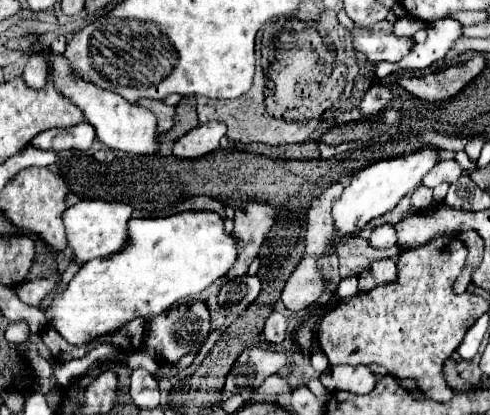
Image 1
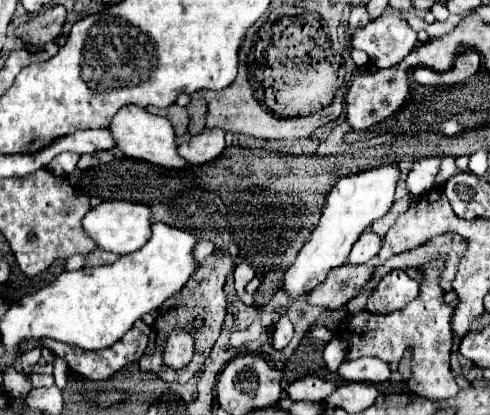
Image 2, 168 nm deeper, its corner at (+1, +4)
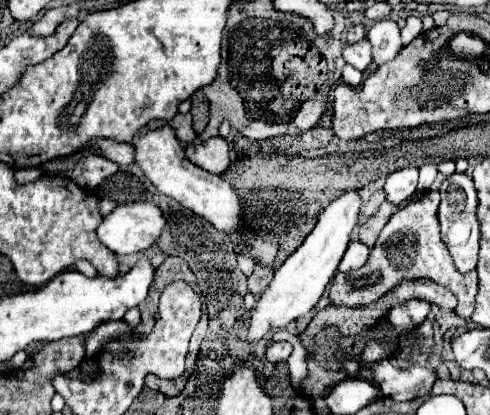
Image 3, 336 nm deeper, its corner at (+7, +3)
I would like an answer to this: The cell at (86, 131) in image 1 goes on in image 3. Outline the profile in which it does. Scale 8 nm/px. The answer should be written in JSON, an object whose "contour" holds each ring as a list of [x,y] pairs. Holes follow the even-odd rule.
{"contour":[[[104,142],[104,150],[98,150],[102,156],[106,156],[108,160],[124,166],[124,164],[134,164],[134,146],[128,144],[120,144],[120,146],[112,146],[112,142]]]}

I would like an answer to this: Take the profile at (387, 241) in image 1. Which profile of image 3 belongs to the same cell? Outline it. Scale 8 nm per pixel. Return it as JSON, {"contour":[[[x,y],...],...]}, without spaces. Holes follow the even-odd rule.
{"contour":[[[352,240],[348,244],[348,250],[344,252],[344,258],[340,260],[338,270],[340,272],[350,272],[350,270],[362,268],[366,264],[366,260],[368,260],[368,254],[370,254],[368,246],[364,246],[360,240]]]}

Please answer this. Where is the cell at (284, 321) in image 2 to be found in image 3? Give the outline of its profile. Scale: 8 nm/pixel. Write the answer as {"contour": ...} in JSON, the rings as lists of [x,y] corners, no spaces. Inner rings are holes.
{"contour":[[[272,342],[264,354],[266,362],[278,364],[278,362],[286,362],[288,356],[292,354],[292,344],[290,342]]]}

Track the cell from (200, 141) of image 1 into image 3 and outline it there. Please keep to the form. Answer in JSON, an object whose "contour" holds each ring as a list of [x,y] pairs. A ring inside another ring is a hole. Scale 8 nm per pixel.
{"contour":[[[216,136],[210,138],[202,144],[188,144],[186,146],[186,156],[190,162],[194,162],[196,166],[204,168],[210,174],[224,174],[230,166],[230,156],[228,156],[230,148],[226,144],[224,138]]]}

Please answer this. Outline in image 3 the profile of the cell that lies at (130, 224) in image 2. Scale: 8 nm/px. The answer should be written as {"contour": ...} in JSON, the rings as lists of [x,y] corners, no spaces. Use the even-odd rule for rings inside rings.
{"contour":[[[132,202],[122,204],[108,216],[104,216],[104,222],[98,226],[98,238],[102,244],[106,244],[114,254],[136,254],[146,252],[150,246],[154,246],[166,226],[166,218],[162,210],[152,202]]]}

